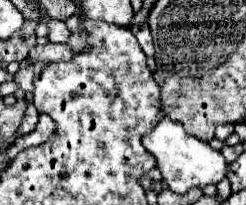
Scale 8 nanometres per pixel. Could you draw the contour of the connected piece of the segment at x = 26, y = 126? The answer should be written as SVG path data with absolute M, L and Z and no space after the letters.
M26 93L25 100L27 102L27 110L19 127L19 131L17 132L17 137L33 131L39 119L39 112L33 103L33 94Z

